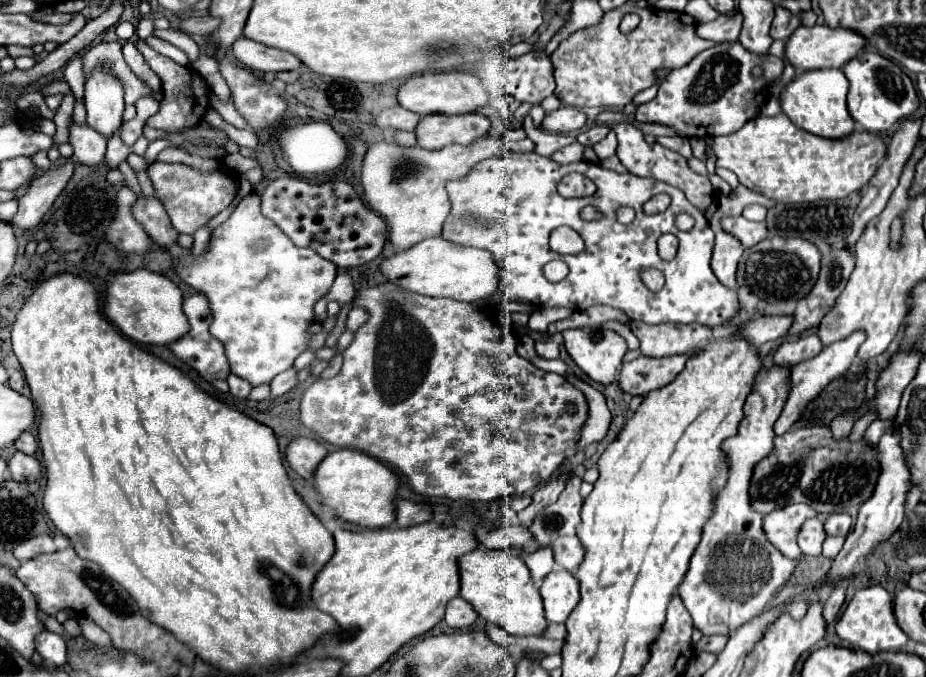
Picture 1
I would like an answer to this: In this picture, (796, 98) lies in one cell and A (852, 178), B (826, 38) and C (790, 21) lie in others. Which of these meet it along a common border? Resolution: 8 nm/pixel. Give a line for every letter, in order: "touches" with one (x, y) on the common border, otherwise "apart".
A: touches (812, 132)
B: touches (819, 69)
C: apart

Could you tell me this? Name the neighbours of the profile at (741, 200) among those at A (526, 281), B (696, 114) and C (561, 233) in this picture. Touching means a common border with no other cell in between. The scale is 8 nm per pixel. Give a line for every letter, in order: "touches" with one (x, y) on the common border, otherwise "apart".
A: touches (708, 222)
B: apart
C: apart

